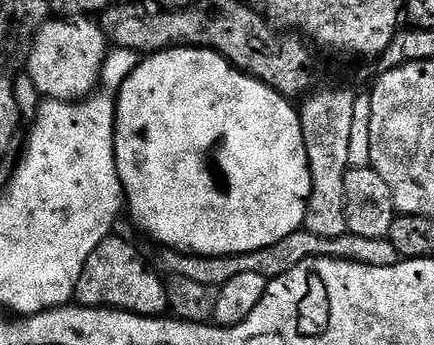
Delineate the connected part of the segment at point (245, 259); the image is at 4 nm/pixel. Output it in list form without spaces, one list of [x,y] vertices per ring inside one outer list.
[[[307,231],[291,233],[286,235],[278,243],[274,243],[265,249],[259,249],[253,253],[235,253],[233,257],[198,257],[190,253],[177,253],[175,251],[165,252],[164,265],[169,274],[194,279],[194,283],[206,283],[207,285],[225,285],[234,275],[246,275],[246,271],[254,271],[266,278],[281,277],[286,275],[298,263],[302,263],[311,257],[333,257],[339,261],[357,261],[370,267],[390,267],[397,265],[402,259],[394,243],[383,237],[378,239],[366,239],[365,237],[353,237],[345,235],[326,239]]]

